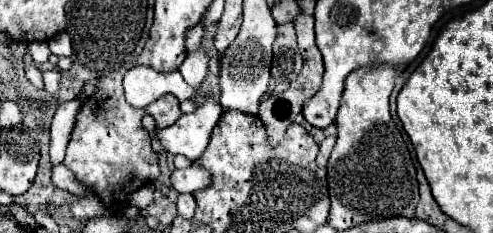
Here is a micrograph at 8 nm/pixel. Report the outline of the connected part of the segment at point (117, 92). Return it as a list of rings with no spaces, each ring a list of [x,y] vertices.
[[[114,71],[108,77],[100,79],[96,101],[92,95],[82,105],[76,117],[66,159],[64,159],[64,165],[74,173],[76,181],[86,185],[102,201],[102,205],[114,215],[122,213],[130,205],[128,201],[130,193],[138,191],[148,183],[156,183],[160,175],[158,155],[150,147],[152,137],[140,125],[142,117],[146,113],[152,115],[156,119],[156,127],[164,129],[174,125],[182,115],[178,99],[172,95],[160,97],[158,101],[144,107],[144,110],[130,107],[124,99],[122,77],[124,77],[124,71]]]

